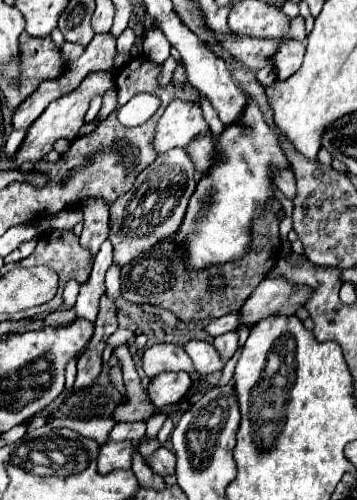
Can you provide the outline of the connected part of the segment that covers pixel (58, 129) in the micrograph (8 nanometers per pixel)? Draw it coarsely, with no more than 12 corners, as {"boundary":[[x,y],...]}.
{"boundary":[[94,71],[30,125],[16,163],[40,161],[58,139],[76,139],[94,95],[114,87]]}

